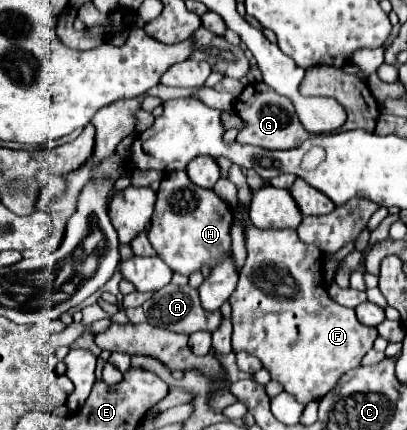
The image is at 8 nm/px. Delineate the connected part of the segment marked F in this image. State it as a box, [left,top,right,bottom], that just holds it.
[229,224,377,402]

